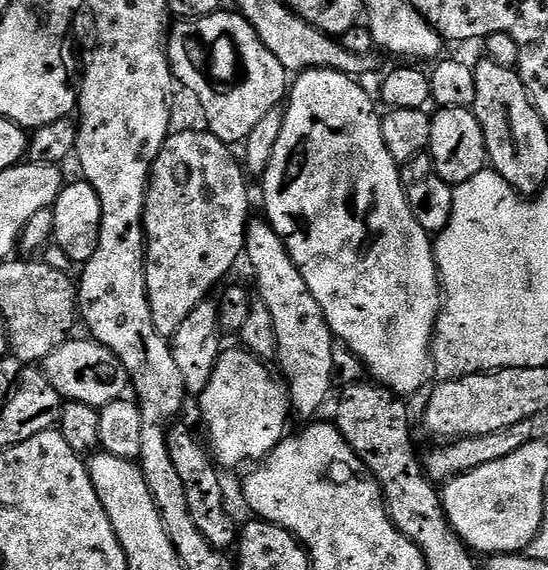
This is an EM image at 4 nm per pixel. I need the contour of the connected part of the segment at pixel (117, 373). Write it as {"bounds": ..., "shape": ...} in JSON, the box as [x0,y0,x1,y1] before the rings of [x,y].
{"bounds":[41,337,131,409],"shape":[[[72,337],[65,341],[45,357],[41,368],[64,400],[82,402],[96,409],[122,400],[131,385],[131,378],[116,355],[89,337]]]}

